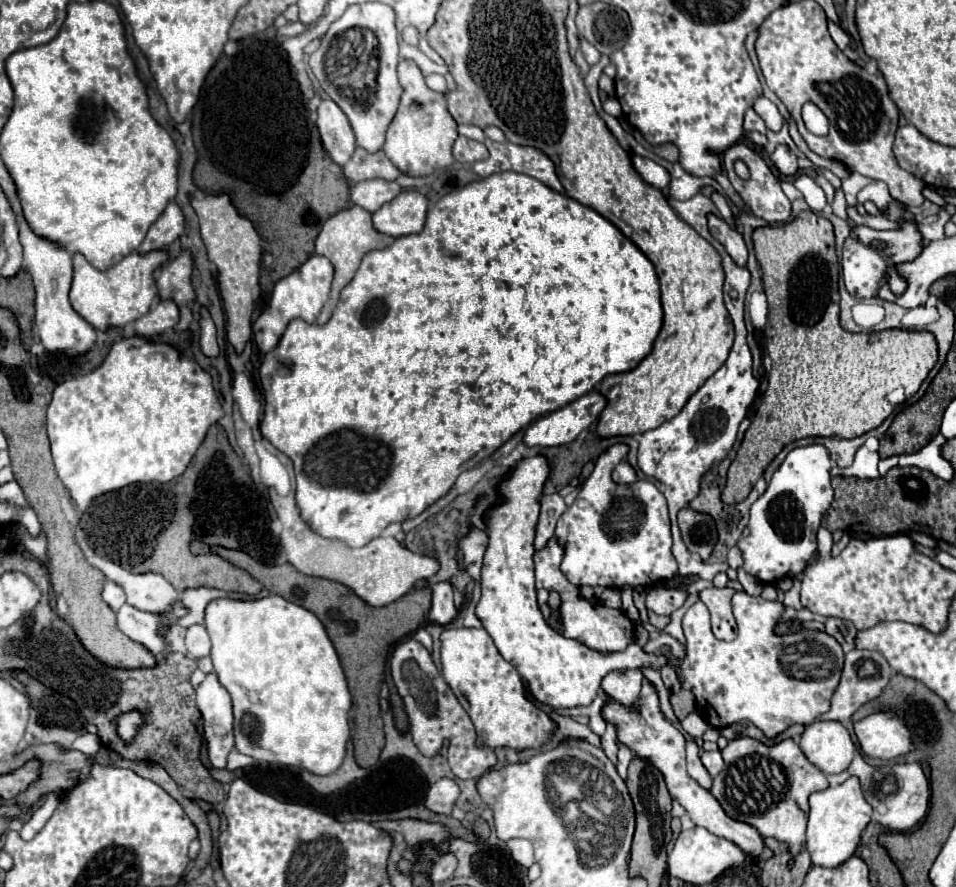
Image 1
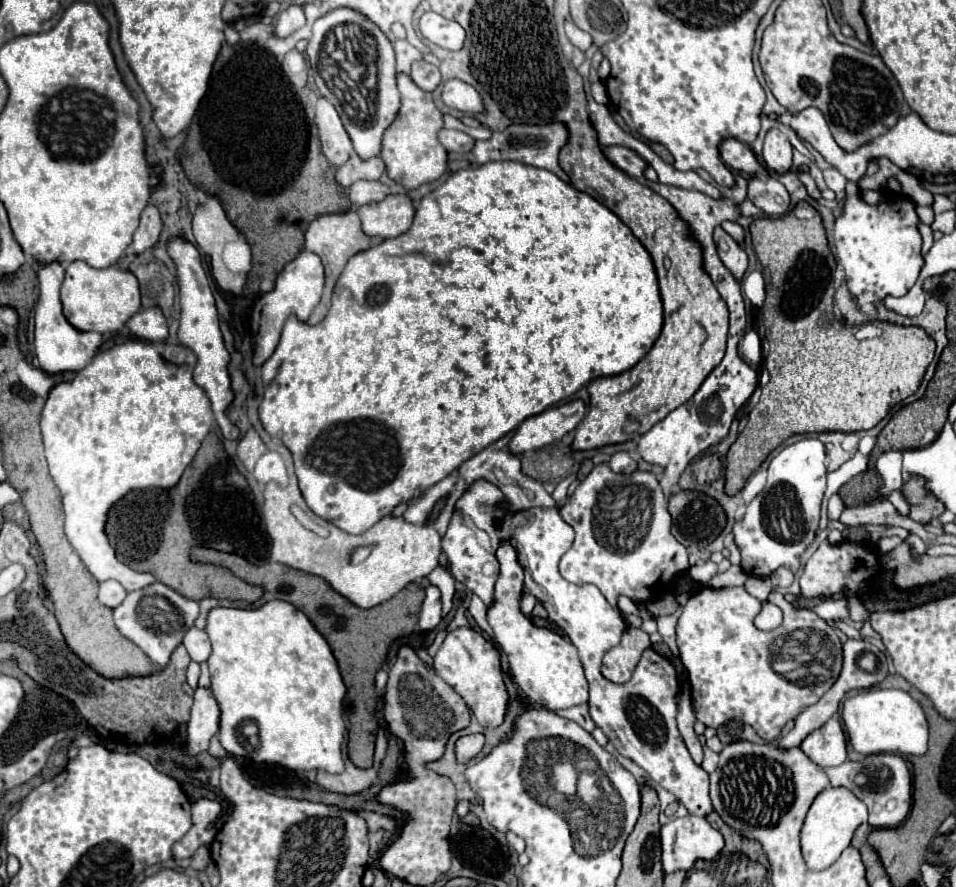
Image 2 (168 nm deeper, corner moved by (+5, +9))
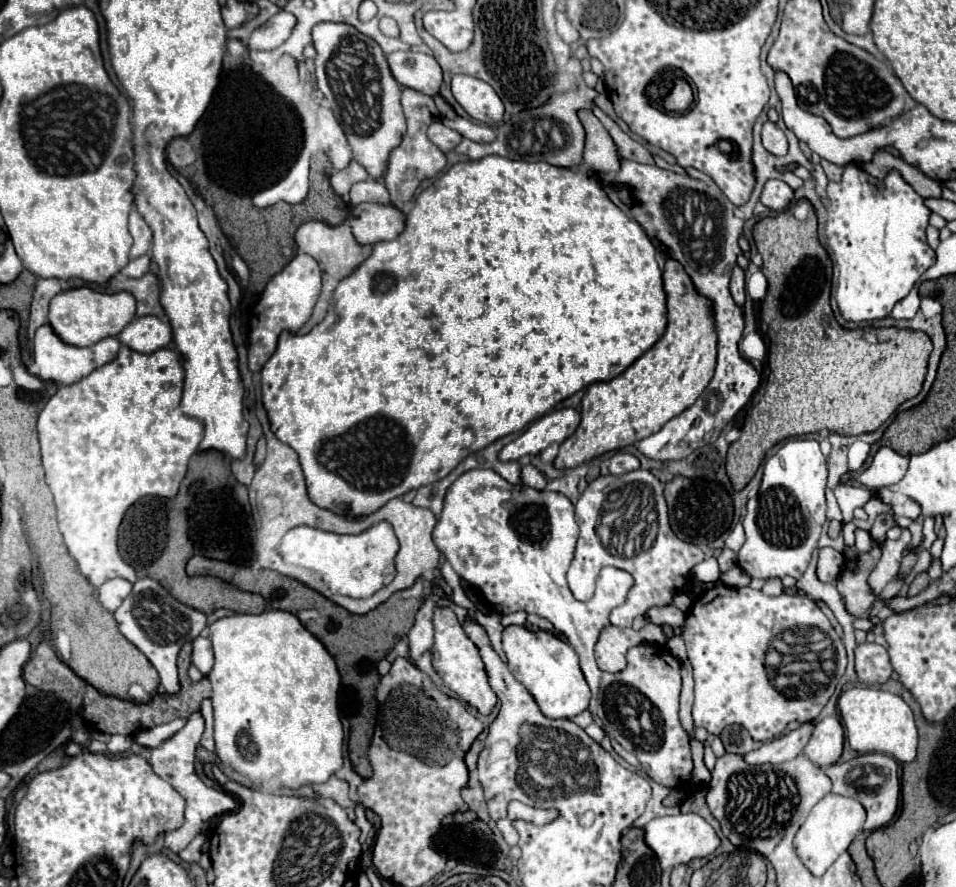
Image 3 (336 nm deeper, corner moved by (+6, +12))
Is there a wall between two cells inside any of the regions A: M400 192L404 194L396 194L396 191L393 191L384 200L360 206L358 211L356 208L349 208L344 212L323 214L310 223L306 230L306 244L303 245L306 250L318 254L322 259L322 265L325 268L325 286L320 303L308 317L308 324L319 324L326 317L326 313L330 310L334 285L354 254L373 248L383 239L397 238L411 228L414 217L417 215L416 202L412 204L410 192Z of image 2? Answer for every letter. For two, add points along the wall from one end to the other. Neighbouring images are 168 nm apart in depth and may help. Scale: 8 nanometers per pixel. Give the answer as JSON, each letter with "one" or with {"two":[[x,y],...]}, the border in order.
{"A":{"two":[[358,211],[361,229],[369,235],[378,235],[382,239]]}}

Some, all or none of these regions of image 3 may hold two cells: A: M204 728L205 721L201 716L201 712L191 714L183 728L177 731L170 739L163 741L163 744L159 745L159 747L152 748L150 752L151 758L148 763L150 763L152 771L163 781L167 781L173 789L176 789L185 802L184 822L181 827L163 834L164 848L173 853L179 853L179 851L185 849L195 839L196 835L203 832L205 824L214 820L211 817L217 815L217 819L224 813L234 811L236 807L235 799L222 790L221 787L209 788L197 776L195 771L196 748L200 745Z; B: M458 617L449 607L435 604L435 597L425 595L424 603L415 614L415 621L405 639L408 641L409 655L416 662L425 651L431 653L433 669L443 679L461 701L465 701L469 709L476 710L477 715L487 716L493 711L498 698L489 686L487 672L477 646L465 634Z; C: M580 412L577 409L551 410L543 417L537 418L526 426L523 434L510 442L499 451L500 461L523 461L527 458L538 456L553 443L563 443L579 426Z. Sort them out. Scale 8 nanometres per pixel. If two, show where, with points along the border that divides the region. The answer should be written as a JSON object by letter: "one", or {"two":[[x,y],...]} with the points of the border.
{"A":"one","B":{"two":[[436,604],[433,607],[432,613],[433,640],[430,649]]},"C":"one"}

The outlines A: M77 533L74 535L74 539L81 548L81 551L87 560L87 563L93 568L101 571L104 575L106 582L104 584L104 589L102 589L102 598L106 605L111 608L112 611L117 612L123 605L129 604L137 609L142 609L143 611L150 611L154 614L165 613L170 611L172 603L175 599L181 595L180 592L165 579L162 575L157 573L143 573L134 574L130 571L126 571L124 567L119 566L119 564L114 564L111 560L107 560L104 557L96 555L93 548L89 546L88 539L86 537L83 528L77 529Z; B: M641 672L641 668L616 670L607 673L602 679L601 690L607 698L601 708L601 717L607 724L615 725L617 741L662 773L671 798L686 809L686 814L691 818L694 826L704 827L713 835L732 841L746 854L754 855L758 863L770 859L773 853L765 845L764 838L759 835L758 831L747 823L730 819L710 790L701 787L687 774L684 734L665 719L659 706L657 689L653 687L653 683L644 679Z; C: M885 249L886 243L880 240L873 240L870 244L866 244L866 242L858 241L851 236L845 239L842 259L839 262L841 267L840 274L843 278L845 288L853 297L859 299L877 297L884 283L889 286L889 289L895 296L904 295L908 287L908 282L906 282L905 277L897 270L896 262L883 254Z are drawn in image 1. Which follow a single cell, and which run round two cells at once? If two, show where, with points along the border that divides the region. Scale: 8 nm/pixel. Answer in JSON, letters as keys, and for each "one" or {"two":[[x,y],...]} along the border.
{"A":{"two":[[106,581],[115,582],[123,589],[126,603]]},"B":{"two":[[644,679],[641,682],[639,696],[628,705],[607,697]]},"C":"one"}

